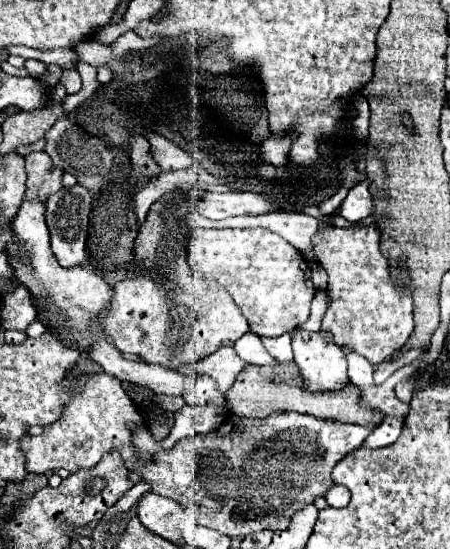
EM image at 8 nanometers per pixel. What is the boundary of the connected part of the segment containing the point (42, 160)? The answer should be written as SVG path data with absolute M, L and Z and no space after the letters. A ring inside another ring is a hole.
M33 151L25 155L25 171L27 171L27 183L25 183L25 195L23 201L45 201L51 197L51 193L57 193L61 185L63 171L55 165L51 165L45 151Z

